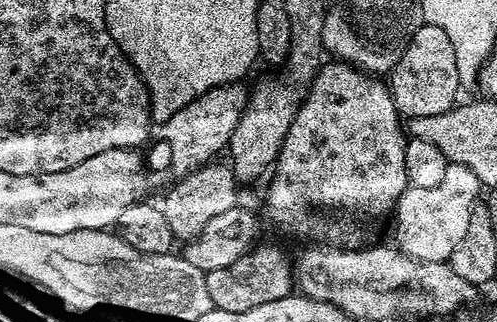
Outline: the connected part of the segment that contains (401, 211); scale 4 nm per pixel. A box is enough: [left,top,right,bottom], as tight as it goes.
[393,165,481,262]

